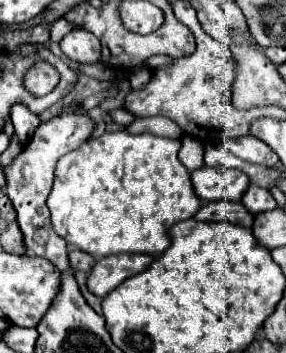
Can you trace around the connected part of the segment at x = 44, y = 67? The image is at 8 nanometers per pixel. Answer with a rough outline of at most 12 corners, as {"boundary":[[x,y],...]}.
{"boundary":[[38,61],[24,77],[26,89],[44,96],[56,87],[56,69]]}

